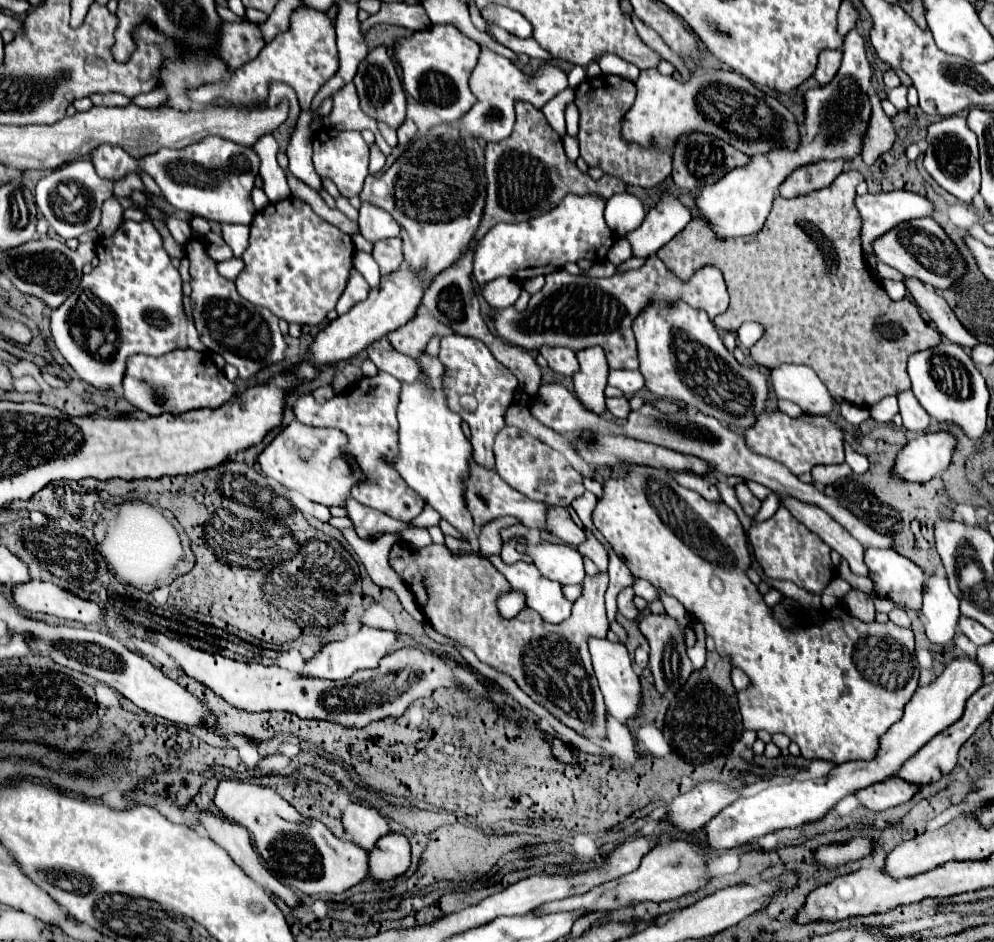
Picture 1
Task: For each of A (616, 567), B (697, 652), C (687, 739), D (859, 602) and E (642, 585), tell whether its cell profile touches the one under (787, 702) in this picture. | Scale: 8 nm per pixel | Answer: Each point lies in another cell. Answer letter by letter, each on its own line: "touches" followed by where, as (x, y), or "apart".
A: touches (620, 558)
B: touches (702, 624)
C: touches (739, 710)
D: touches (856, 617)
E: touches (647, 581)

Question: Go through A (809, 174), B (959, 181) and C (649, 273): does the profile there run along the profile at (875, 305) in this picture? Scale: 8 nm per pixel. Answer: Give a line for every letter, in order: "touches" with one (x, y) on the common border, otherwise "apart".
A: touches (812, 191)
B: apart
C: touches (694, 273)

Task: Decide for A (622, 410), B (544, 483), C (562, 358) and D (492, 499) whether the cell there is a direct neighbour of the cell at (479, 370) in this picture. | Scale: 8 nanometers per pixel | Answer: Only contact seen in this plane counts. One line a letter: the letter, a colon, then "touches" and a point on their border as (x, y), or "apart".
A: apart
B: touches (492, 445)
C: apart
D: touches (481, 464)

